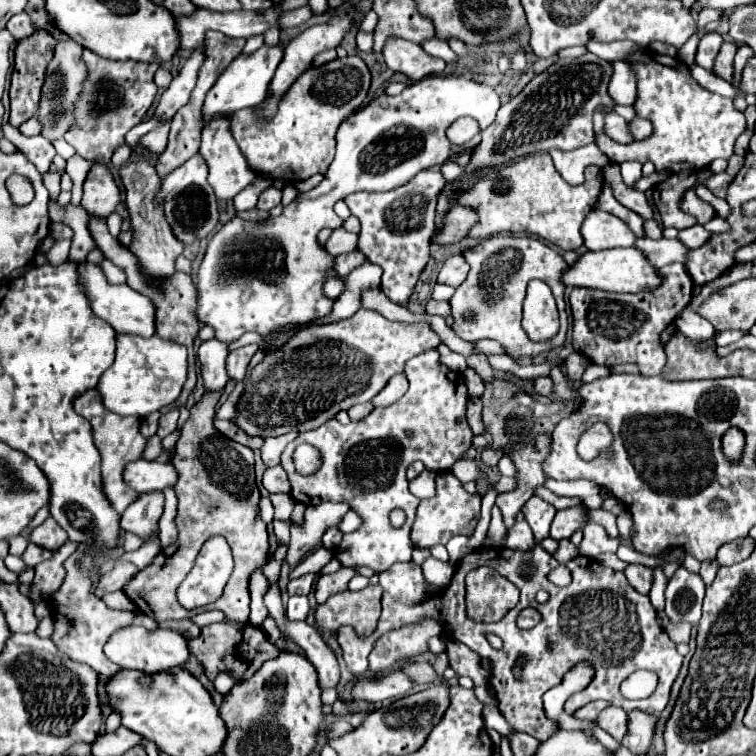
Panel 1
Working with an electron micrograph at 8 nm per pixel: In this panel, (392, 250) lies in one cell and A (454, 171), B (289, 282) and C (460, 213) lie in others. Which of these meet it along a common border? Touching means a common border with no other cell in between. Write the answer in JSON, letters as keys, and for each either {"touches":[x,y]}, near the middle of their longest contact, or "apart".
{"A":{"touches":[442,175]},"B":{"touches":[391,188]},"C":{"touches":[434,233]}}

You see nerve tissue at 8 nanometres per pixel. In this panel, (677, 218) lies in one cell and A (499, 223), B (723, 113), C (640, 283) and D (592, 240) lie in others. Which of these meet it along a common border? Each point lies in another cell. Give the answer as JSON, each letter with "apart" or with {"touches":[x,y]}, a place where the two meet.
{"A":"apart","B":{"touches":[685,169]},"C":"apart","D":"apart"}

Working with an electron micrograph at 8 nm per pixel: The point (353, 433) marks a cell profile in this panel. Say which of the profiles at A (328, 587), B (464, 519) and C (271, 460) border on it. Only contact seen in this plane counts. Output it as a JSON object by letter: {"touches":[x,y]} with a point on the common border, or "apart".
{"A":{"touches":[348,566]},"B":{"touches":[411,528]},"C":{"touches":[284,448]}}

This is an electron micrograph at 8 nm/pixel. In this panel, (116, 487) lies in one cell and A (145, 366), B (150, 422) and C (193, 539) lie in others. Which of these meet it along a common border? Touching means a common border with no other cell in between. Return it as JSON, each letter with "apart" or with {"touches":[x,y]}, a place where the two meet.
{"A":{"touches":[111,410]},"B":{"touches":[139,430]},"C":"apart"}

